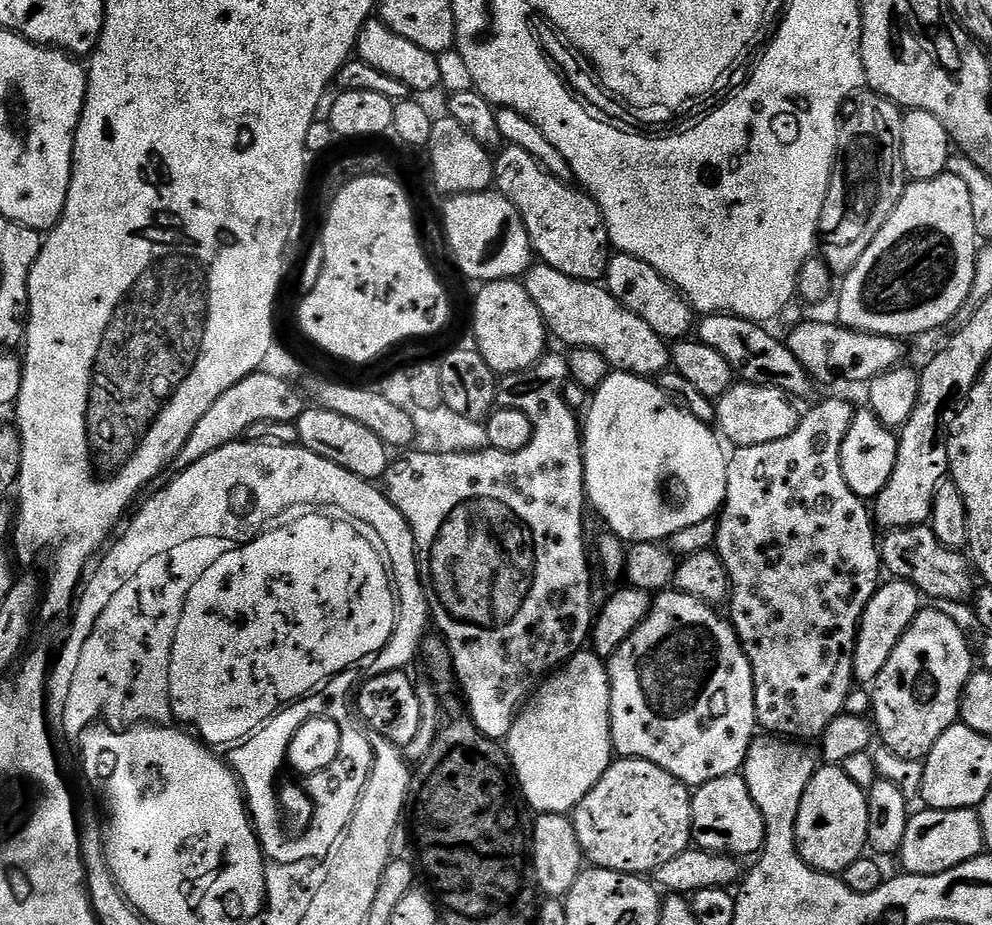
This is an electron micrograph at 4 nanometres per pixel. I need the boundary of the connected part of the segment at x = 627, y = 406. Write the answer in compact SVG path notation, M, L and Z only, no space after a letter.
M609 371L606 382L595 389L586 415L588 421L585 419L582 424L584 495L591 509L593 506L608 522L611 535L629 545L664 542L686 530L686 526L698 526L698 522L713 519L723 508L728 456L721 437L670 399L659 383L629 372Z

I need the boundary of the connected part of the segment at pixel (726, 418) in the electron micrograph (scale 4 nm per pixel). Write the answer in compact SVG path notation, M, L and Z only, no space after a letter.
M743 382L733 383L732 388L726 390L726 394L722 394L720 399L715 401L719 431L723 439L736 448L778 442L778 438L794 434L802 419L801 413L796 413L796 408L791 403L795 404L788 393L777 388Z

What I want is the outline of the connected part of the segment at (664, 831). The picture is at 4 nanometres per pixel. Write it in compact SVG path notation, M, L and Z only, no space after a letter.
M613 759L570 819L587 863L611 872L655 873L693 843L688 785L645 760Z

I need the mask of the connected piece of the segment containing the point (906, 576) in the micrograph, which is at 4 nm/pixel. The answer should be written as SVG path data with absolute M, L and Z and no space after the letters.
M931 526L892 530L879 541L880 563L892 571L897 580L911 580L925 597L937 596L940 600L964 600L971 597L974 568L963 551L938 542Z

